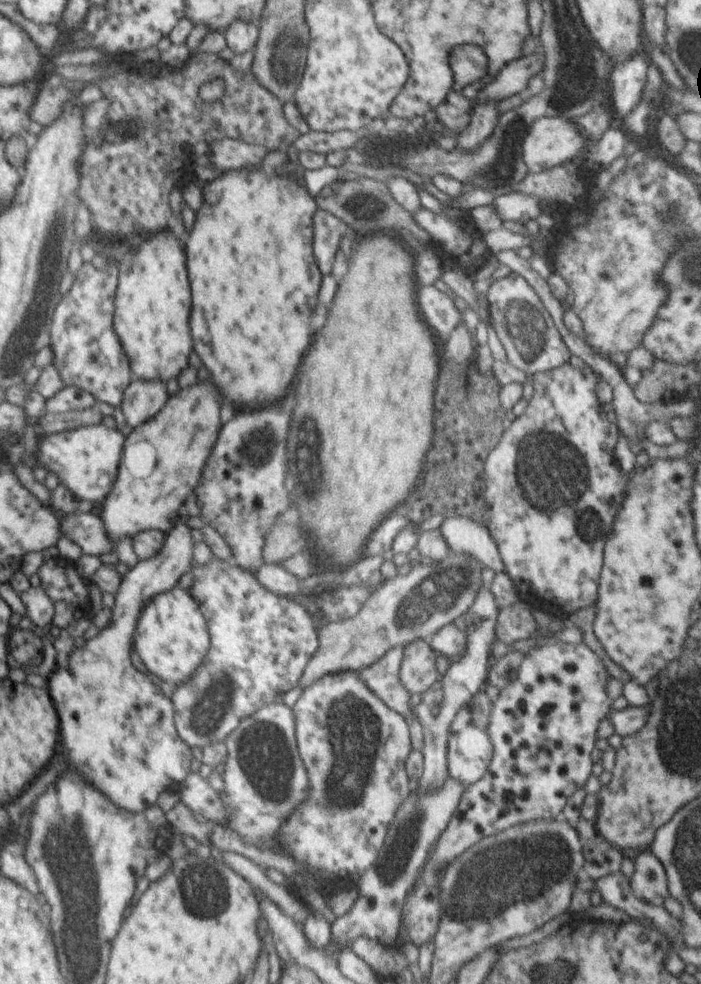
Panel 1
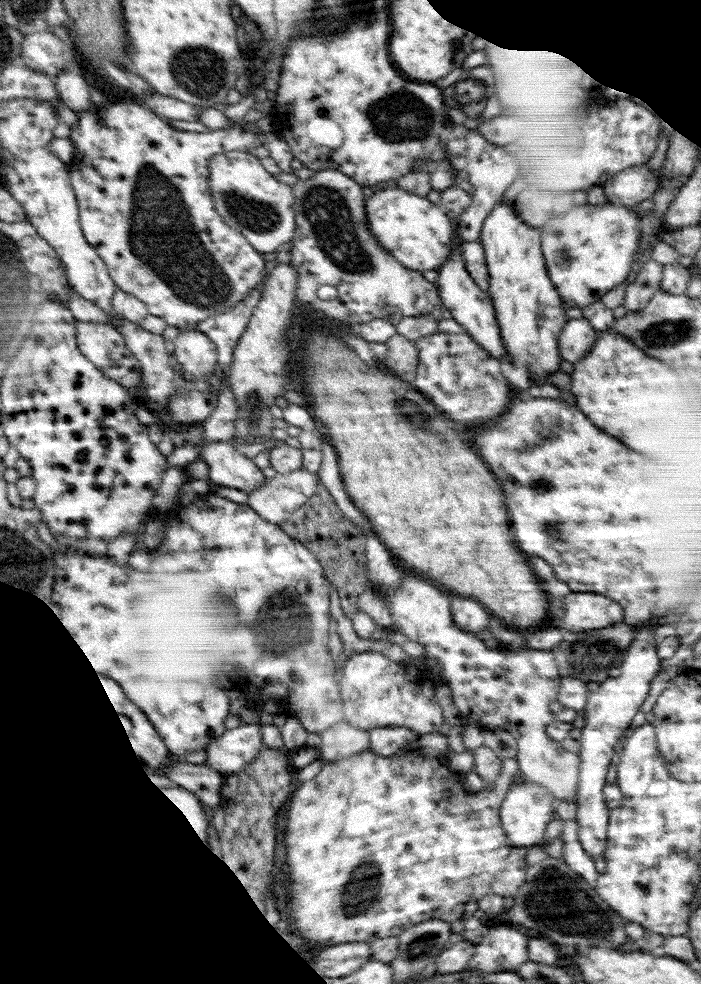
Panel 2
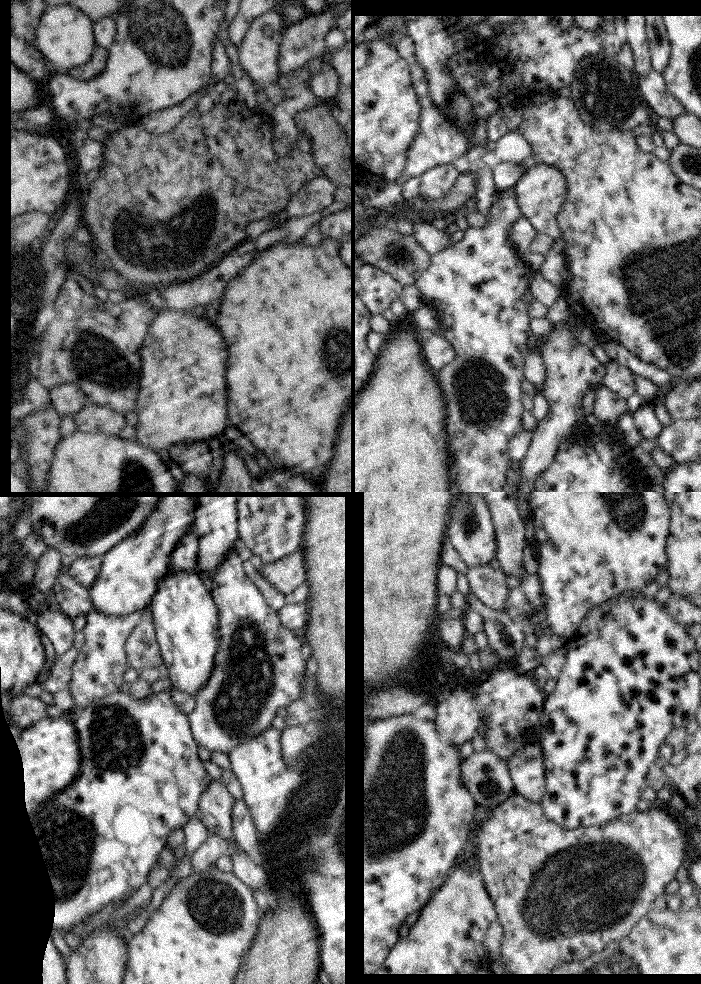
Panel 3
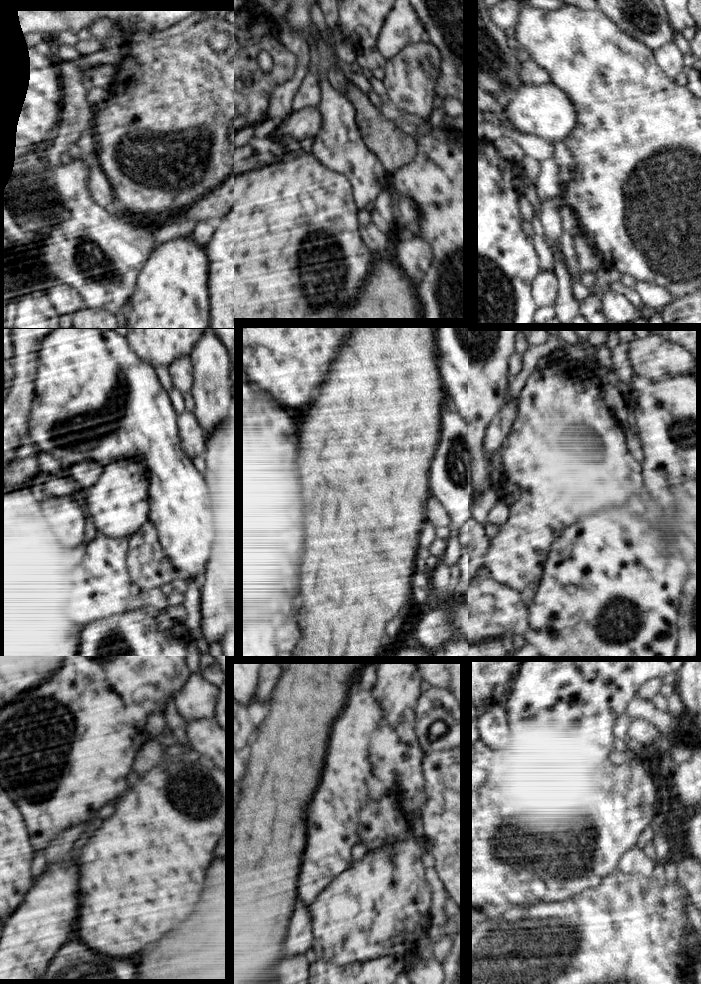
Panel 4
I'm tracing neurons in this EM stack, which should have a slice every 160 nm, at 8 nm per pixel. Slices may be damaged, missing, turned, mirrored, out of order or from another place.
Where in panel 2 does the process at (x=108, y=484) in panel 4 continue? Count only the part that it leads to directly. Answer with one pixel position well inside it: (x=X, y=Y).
(x=525, y=304)

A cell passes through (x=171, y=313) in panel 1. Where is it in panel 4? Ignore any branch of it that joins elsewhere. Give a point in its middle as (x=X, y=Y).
(x=168, y=316)

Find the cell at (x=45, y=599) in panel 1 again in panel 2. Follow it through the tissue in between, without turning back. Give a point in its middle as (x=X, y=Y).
(x=503, y=130)

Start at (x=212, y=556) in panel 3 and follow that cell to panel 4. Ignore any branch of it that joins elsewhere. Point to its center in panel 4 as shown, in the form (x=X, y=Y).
(x=212, y=388)

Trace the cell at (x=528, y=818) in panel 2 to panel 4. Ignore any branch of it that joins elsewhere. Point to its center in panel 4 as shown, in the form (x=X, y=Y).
(x=541, y=111)

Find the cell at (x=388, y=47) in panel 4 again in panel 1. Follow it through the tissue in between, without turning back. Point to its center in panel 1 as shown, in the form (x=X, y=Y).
(x=491, y=14)

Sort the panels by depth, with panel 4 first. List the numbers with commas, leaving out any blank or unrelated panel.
4, 3, 2, 1

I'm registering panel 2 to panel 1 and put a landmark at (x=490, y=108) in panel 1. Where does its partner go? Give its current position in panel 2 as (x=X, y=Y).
(x=580, y=819)

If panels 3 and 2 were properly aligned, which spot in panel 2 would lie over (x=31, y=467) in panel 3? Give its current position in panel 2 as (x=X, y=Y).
(x=666, y=202)

